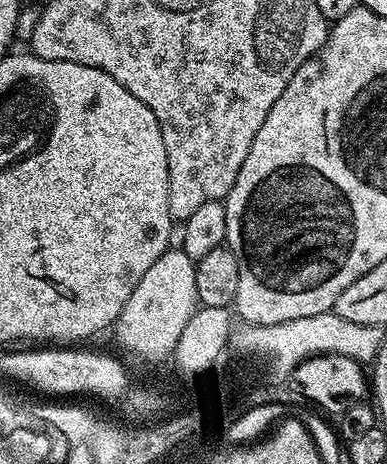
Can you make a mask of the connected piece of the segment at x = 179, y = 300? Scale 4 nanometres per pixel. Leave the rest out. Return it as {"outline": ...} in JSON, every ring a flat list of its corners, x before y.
{"outline":[[167,249,140,283,136,283,136,291,128,303,124,303,124,311,120,311,118,320,112,326,114,341,126,353,139,357,142,361,167,361,174,355,176,343,180,343,180,334,188,319,200,308,196,295,195,262,188,259,183,249]]}

